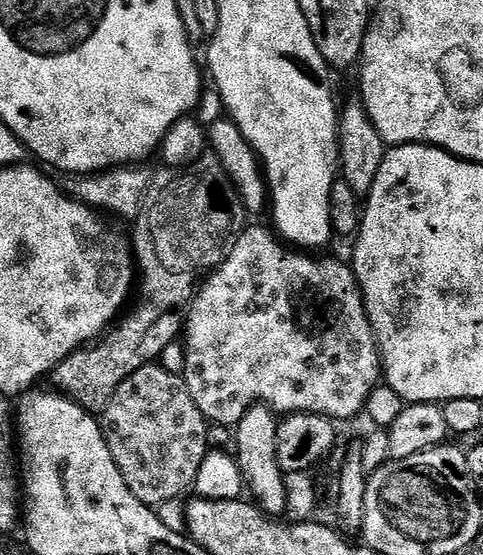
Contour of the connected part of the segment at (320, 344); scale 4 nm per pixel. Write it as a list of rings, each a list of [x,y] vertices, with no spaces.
[[[267,226],[265,227],[248,227],[241,235],[239,232],[219,267],[199,284],[182,328],[182,343],[184,339],[182,378],[184,384],[188,387],[190,397],[194,397],[194,405],[198,405],[198,409],[202,409],[209,424],[221,423],[228,429],[235,428],[249,408],[260,404],[271,407],[276,413],[300,412],[323,415],[331,421],[352,419],[359,411],[361,414],[361,411],[367,406],[369,395],[377,390],[376,382],[379,384],[382,379],[380,350],[376,348],[376,338],[372,332],[368,314],[364,309],[360,286],[356,284],[356,274],[347,262],[339,263],[336,259],[315,259],[312,256],[315,254],[305,253],[303,250],[285,245]]]

